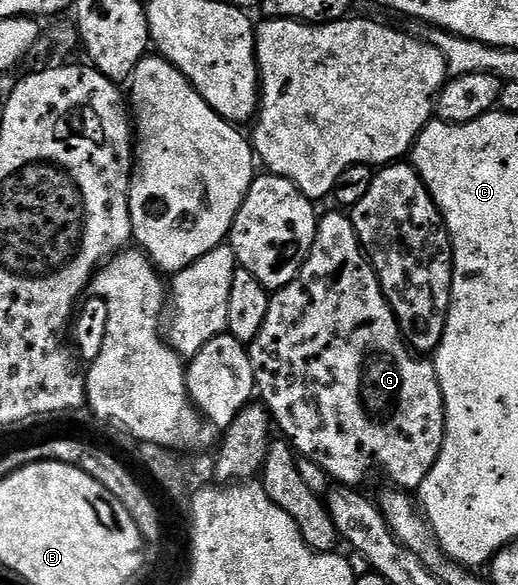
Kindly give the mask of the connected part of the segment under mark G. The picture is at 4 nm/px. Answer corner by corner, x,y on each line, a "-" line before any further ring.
336,211
340,213
328,213
319,218
316,222
316,238
314,239
314,247
310,251
310,255
305,259
304,265
298,271
298,275
295,279
288,284
284,289
277,289
271,294
272,302
270,303
270,311
266,311
266,321
262,323
262,329
258,331
258,335
252,340
251,345
247,346
248,354
250,355
250,363
254,367
254,379
256,380
256,393
259,400
267,407
269,413
272,415
272,419
277,430
280,429
283,436
286,438
289,445
296,450
297,454
301,458
309,461
317,461
322,467
322,471
326,471
326,475
336,485
346,485
349,487
364,487
364,484
371,479
375,473
384,472
390,480
393,481
395,488
400,491
416,491
419,490
420,485
426,479
426,475
430,475
430,471
434,467
434,463
438,459
438,455
442,451
442,443
444,442
444,428
446,427
446,415
444,414
444,396
442,395
442,387
438,383
438,375
436,374
435,364
431,360
425,359
423,356
417,355
408,342
405,341
402,331
400,330
400,324
398,319
394,315
394,311
390,307
390,303
384,297
384,292
380,286
380,280
377,279
376,273
372,270
372,264
368,261
368,258
364,256
364,251
360,247
360,240
356,234
356,229
352,225
351,216
344,211

